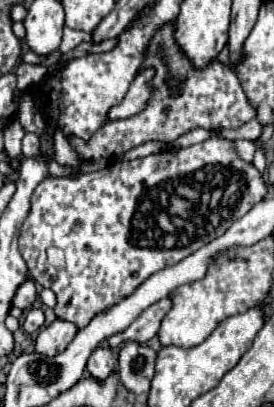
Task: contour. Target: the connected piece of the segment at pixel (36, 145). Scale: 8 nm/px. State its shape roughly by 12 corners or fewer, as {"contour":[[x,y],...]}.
{"contour":[[26,134],[22,138],[22,154],[30,158],[40,150],[36,134]]}

